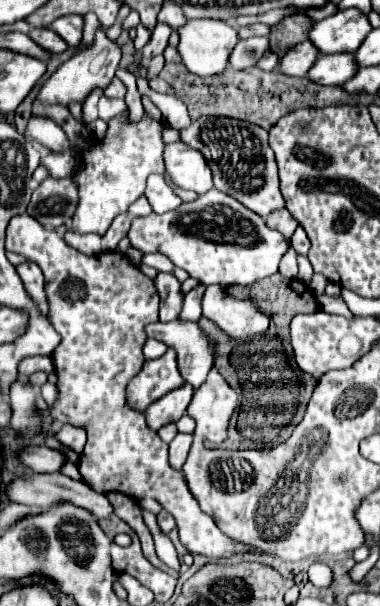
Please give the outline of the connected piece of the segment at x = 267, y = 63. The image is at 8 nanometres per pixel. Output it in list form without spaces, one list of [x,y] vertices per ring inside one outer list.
[[[266,52],[264,58],[258,62],[258,68],[262,70],[276,70],[280,66],[280,56],[276,52]]]

